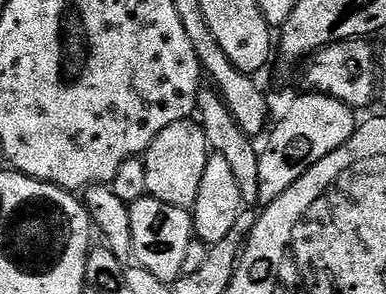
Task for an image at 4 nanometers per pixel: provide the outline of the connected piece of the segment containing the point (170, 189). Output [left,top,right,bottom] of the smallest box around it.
[142,121,209,211]

